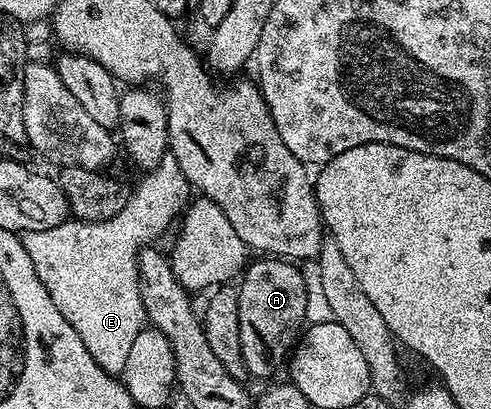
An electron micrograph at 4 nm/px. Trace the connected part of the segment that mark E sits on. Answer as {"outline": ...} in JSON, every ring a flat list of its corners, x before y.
{"outline":[[172,153,162,156,162,164,158,168,147,171,144,178,128,195,126,204,118,216,110,216,110,220,101,222,81,222,69,220,62,226,49,230,39,230,23,235,22,241,30,260,34,264,34,272,38,272,38,280,50,292,50,300,66,316,66,320,78,332,82,344,90,352,95,362,105,361,103,350,108,350,108,362,103,363,104,371,113,376,123,375,126,356,130,356,130,348,134,345,134,336,145,329,146,315,140,285,138,284,138,264,136,258,172,221,177,221,182,207,189,201,190,187,182,168,178,168,178,160]]}

